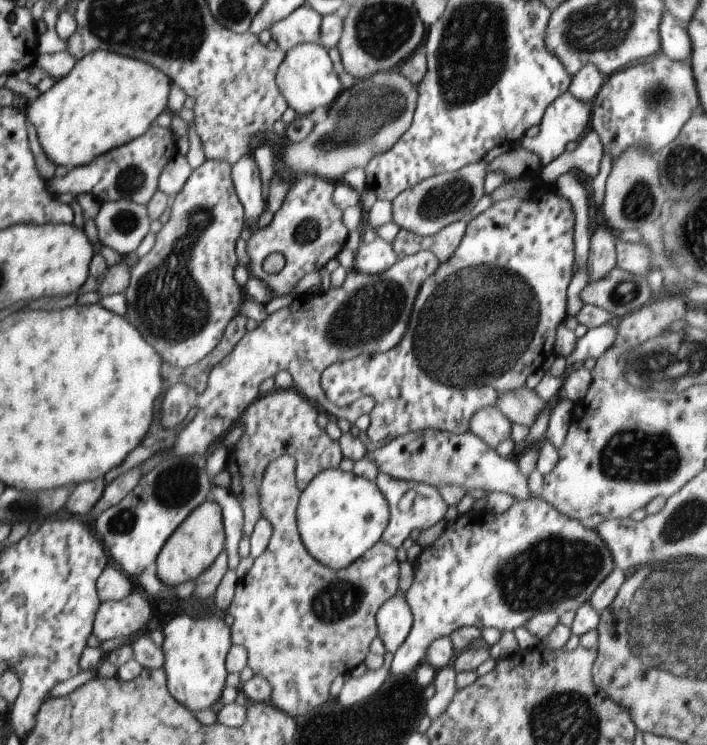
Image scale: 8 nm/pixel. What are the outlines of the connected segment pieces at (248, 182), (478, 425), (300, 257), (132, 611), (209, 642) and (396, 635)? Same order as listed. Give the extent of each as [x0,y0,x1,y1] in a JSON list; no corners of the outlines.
[[230,155,266,230],[469,406,511,449],[246,176,345,295],[94,591,151,642],[163,610,230,712],[375,592,412,654]]

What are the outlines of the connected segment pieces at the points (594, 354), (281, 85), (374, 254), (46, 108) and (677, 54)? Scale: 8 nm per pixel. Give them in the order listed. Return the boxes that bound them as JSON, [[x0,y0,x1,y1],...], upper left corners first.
[[565,324,617,371],[277,44,342,116],[352,236,397,274],[26,50,173,169],[662,13,691,64]]

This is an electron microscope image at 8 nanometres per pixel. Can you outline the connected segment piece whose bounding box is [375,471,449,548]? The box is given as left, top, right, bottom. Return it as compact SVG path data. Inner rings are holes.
M379 471L375 480L379 480L379 488L383 488L381 494L383 494L383 498L387 502L387 510L389 510L389 520L387 520L387 526L385 526L380 540L393 548L399 548L411 530L425 530L425 528L437 524L443 518L445 510L449 510L449 507L445 506L445 502L441 500L441 496L437 494L437 490L433 490L433 485L425 486L423 483L395 479Z

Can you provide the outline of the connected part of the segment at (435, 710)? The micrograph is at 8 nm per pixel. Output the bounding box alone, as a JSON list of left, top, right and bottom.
[424,662,457,720]

